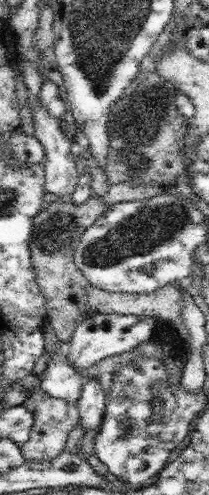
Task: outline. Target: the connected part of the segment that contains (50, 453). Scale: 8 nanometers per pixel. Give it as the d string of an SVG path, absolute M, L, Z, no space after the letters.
M38 391L29 393L28 404L33 409L34 424L31 427L30 439L20 447L23 459L27 460L51 460L63 453L70 431L79 423L80 414L78 407L66 403L63 399L54 399L49 393Z

